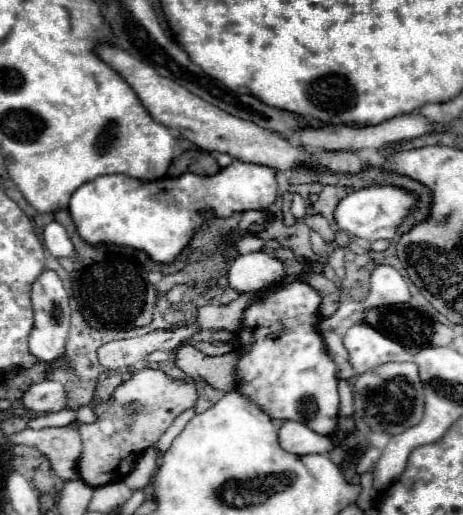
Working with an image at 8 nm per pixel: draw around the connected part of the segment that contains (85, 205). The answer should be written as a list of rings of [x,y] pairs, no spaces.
[[[233,160],[231,166],[221,168],[213,176],[201,176],[193,172],[185,172],[177,178],[163,176],[159,180],[135,180],[125,174],[109,174],[99,176],[97,180],[85,182],[81,188],[75,190],[69,202],[69,214],[77,226],[79,236],[93,246],[99,246],[103,242],[115,244],[115,246],[129,246],[137,250],[145,250],[153,262],[171,264],[175,258],[185,250],[185,246],[191,242],[193,234],[203,226],[207,212],[215,214],[217,218],[227,218],[233,212],[245,212],[245,210],[267,210],[277,200],[277,180],[275,170],[259,164],[249,164],[241,160]]]

